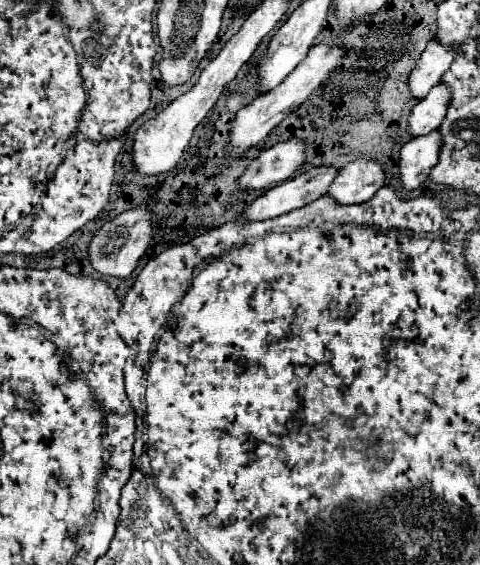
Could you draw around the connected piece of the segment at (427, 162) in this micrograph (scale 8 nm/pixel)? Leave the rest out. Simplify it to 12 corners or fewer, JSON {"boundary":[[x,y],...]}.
{"boundary":[[439,130],[409,140],[399,156],[401,180],[413,190],[439,160]]}

